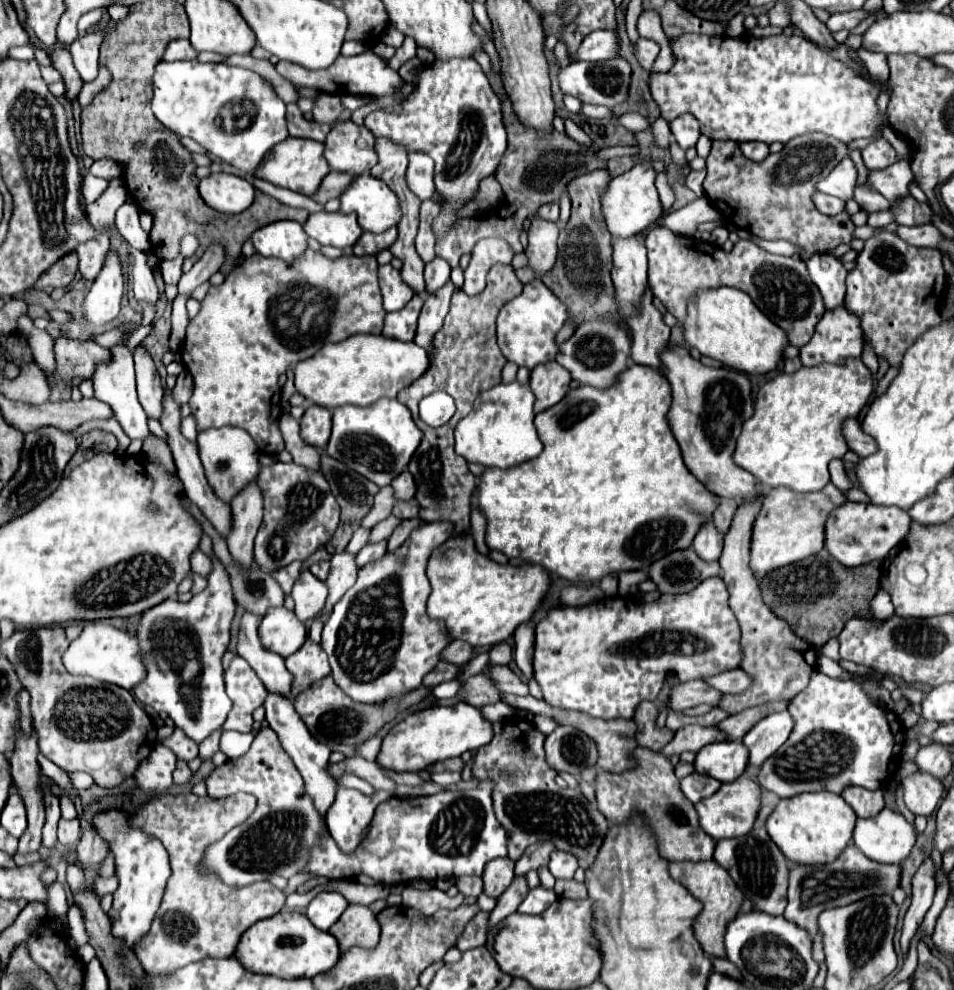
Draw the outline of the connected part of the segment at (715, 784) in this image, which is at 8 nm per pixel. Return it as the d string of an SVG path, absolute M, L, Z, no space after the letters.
M691 773L689 777L681 779L681 791L691 803L697 803L709 795L713 795L719 789L719 781L701 773Z

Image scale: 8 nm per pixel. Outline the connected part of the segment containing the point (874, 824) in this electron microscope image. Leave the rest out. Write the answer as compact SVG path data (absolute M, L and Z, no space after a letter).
M883 809L875 817L857 819L853 843L871 861L899 865L915 845L915 831L901 813Z

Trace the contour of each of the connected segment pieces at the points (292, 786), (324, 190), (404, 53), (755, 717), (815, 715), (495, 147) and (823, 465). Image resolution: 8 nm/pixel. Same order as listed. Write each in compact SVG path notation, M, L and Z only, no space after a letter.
M269 727L255 735L251 749L243 757L229 759L207 779L207 793L213 799L229 797L239 791L255 795L257 809L245 823L231 829L221 841L209 847L205 853L205 867L217 873L227 885L239 887L265 881L269 875L291 877L301 871L323 821L317 819L317 811L313 811L313 803L309 803L309 797L305 795L303 779L295 763L281 749L277 735Z
M331 171L331 173L323 179L323 183L319 185L317 193L311 195L311 199L317 201L319 205L323 205L323 203L327 203L329 199L341 195L341 191L345 191L345 185L349 185L351 179L353 179L351 175L337 175L335 171Z
M405 37L403 45L397 49L397 53L393 55L393 59L389 61L389 67L395 69L395 71L399 71L399 67L401 67L403 63L407 63L409 59L415 57L415 49L417 49L417 43L415 43L411 37Z
M767 703L767 705L761 705L761 707L751 707L751 709L745 709L737 715L729 715L725 721L721 721L717 725L719 731L723 731L727 735L729 741L741 741L745 737L745 733L765 715L769 713L775 713L775 711L783 711L787 707L787 703Z
M821 671L813 673L807 689L789 703L789 713L795 721L795 727L789 739L781 745L777 753L773 753L759 769L759 785L767 791L773 791L777 797L795 797L805 791L831 791L841 793L849 785L859 785L865 789L879 789L881 783L895 773L897 757L903 749L903 725L901 719L889 709L879 707L867 691L855 681L841 681L823 675Z
M435 59L419 71L419 83L407 101L401 103L401 111L375 111L365 119L365 127L379 137L391 139L395 145L403 147L407 153L427 153L435 161L435 201L439 203L439 215L433 219L435 239L443 239L459 221L459 209L463 209L479 189L479 183L493 175L503 153L507 151L507 131L503 127L501 103L493 93L485 73L475 59Z
M853 359L845 367L821 363L821 367L801 367L787 375L781 373L767 381L755 399L755 411L743 425L733 453L735 465L749 471L759 483L767 487L787 487L793 491L819 491L829 483L827 465L831 459L841 459L849 447L841 435L841 423L847 417L857 417L873 391L873 377L861 359Z

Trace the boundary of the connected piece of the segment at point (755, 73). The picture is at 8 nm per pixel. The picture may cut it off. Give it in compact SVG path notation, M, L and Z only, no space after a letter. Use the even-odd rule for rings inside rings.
M681 35L681 39L677 39L677 43L671 43L671 49L677 57L677 63L671 67L671 71L667 73L655 73L651 75L651 95L655 99L655 103L659 105L661 109L661 115L667 119L667 121L673 121L677 119L679 115L683 113L691 113L699 123L701 123L701 135L709 137L711 141L717 141L717 139L731 139L731 141L763 141L763 143L773 143L773 141L779 141L779 143L787 143L791 141L793 137L799 137L799 135L805 135L805 133L825 133L829 137L835 137L837 141L841 143L849 143L849 141L855 141L855 139L869 139L873 135L877 135L879 127L881 125L889 125L889 119L887 119L887 111L881 113L879 111L879 105L877 105L877 97L879 93L883 91L883 87L887 87L887 91L891 93L891 85L889 81L887 83L877 83L873 81L867 73L863 73L861 69L855 69L855 67L849 67L845 63L841 63L839 59L835 59L829 51L817 47L817 43L809 41L807 37L803 35L791 35L791 37L785 37L785 35L775 35L775 37L763 37L763 39L755 39L751 35L745 35L741 39L731 39L731 37L725 37L725 35L715 35L715 37L705 37L705 35Z

